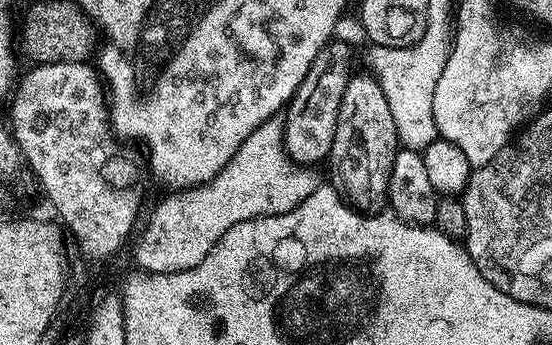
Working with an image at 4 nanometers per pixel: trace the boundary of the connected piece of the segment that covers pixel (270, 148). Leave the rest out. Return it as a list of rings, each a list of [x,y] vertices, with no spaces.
[[[280,118],[268,119],[227,161],[227,165],[209,183],[202,187],[190,189],[182,193],[171,193],[149,215],[145,228],[136,236],[137,239],[137,263],[142,272],[154,275],[155,273],[179,273],[183,269],[197,267],[203,257],[216,245],[223,233],[231,229],[239,221],[258,219],[264,215],[282,215],[291,209],[295,209],[311,193],[317,190],[319,180],[311,175],[310,170],[294,165],[293,161],[285,154],[285,128]]]

